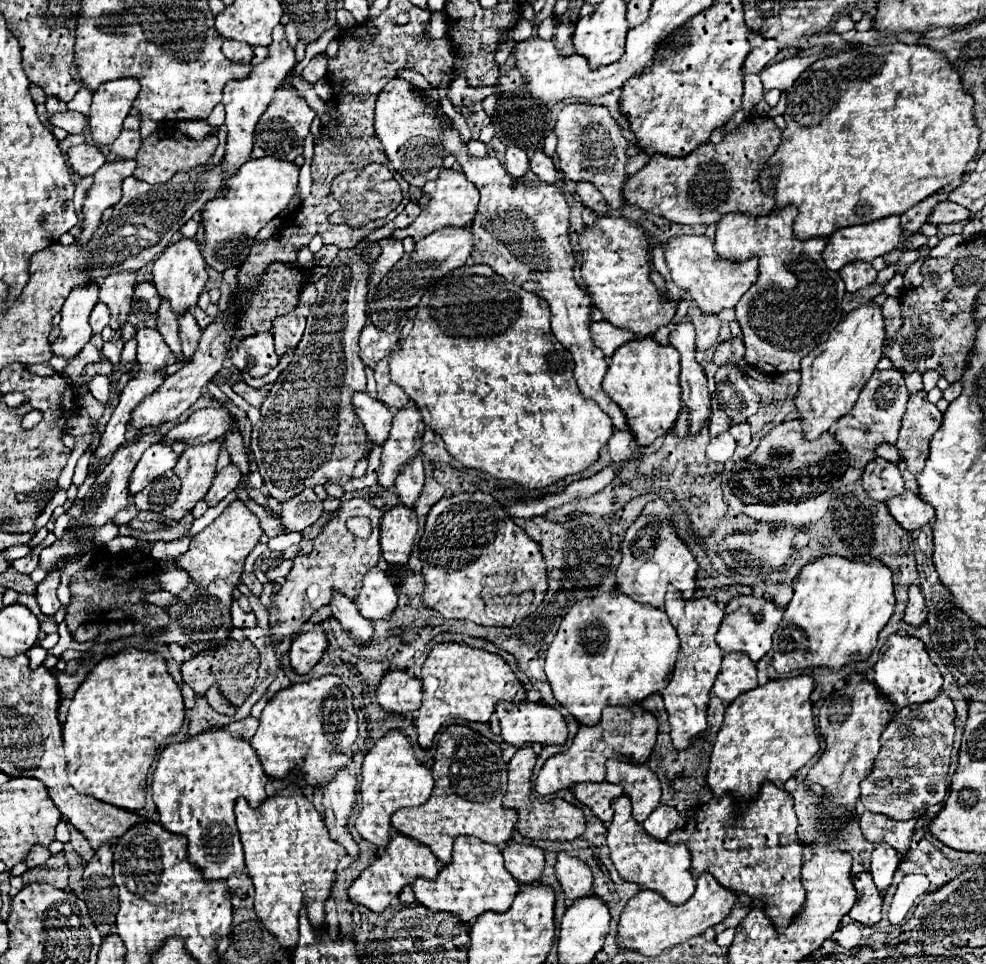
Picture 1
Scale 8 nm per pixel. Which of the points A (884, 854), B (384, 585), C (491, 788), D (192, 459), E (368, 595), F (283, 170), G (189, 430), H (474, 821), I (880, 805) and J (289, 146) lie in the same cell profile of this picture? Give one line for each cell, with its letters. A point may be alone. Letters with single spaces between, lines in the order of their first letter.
A
B E
C H
D
F
G
I
J

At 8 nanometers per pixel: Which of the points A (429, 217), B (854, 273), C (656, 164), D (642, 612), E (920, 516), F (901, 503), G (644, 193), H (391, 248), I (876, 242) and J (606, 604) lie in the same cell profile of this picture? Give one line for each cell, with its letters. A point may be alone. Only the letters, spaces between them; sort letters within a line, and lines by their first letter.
A
B
C G
D J
E F
H
I

